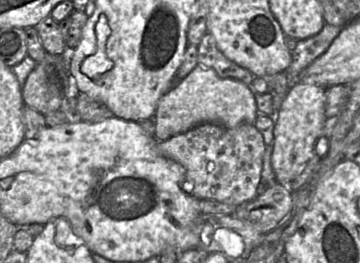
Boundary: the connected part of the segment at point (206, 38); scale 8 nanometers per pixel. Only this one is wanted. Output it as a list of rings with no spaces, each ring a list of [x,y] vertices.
[[[209,32],[205,33],[197,45],[198,64],[213,69],[221,78],[232,78],[251,86],[255,76],[229,60],[217,47],[215,38]]]

